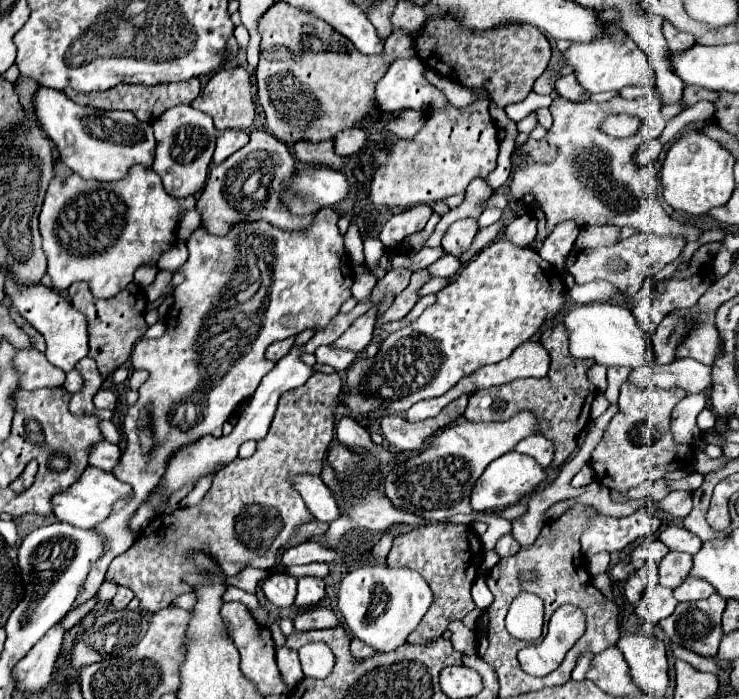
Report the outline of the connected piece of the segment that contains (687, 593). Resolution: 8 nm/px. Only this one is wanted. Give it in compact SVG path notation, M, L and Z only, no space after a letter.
M688 576L688 580L684 580L684 584L674 590L674 596L678 602L696 602L712 594L716 594L716 588L712 588L712 584L694 576Z

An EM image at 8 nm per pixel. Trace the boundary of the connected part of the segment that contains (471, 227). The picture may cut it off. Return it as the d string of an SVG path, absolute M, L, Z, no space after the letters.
M468 218L468 220L458 220L454 222L446 234L444 234L444 240L442 240L442 248L448 252L448 254L454 254L454 256L462 256L470 244L474 242L476 234L478 234L478 222Z

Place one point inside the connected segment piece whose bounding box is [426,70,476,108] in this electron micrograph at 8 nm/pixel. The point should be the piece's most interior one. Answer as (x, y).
(459, 95)

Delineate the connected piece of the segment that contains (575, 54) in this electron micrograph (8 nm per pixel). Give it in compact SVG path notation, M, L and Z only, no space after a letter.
M618 16L612 18L614 34L606 36L604 40L594 40L590 44L572 44L566 52L566 64L570 64L578 76L582 88L590 94L596 92L620 92L624 86L654 86L656 72L652 70L648 56L618 28Z

